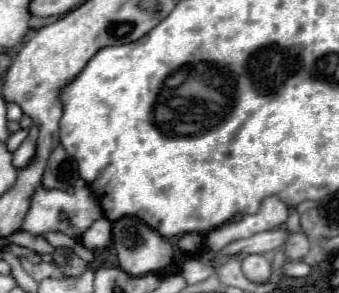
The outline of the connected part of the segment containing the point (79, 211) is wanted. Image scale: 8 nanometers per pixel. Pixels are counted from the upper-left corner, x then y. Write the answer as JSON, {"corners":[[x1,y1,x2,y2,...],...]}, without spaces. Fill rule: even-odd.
{"corners":[[78,180,74,184,74,192,64,192,64,190,46,190,46,188,38,188,32,196,32,206,30,206,30,212,26,214,24,218,24,224,22,224,22,230,30,232,30,234,36,234,36,236,42,236,46,232,64,232,68,236,80,236,84,234,90,224,94,220,98,220,102,216,102,210,100,210,100,202,96,202,96,196,92,194,92,190,88,188,88,184,84,180]]}

